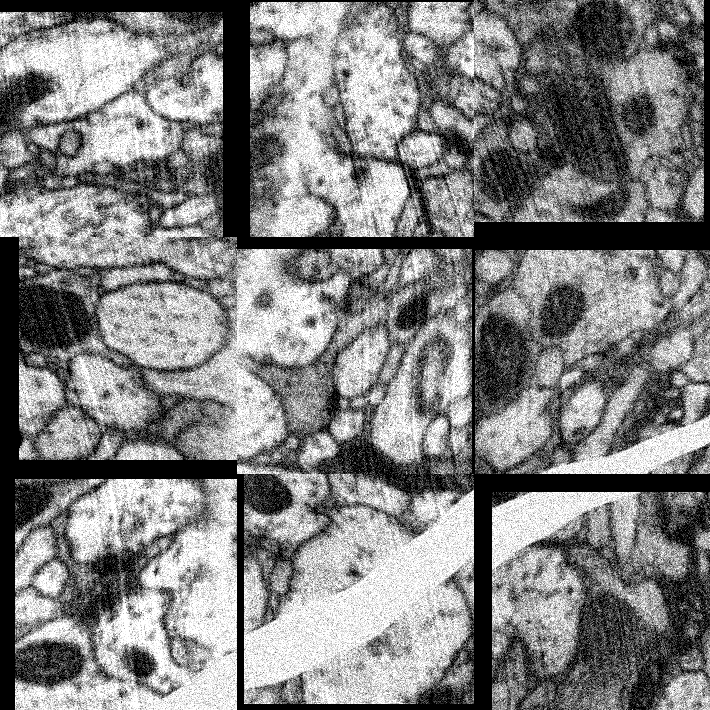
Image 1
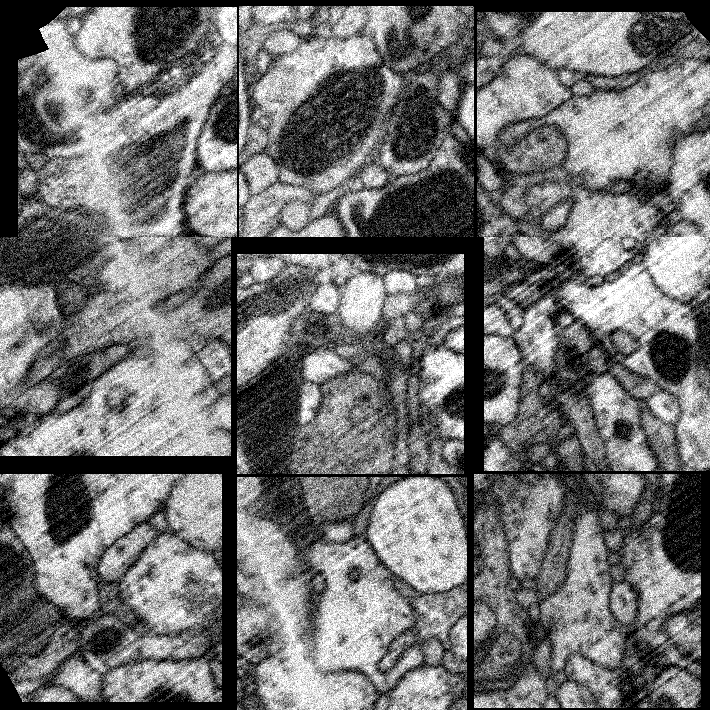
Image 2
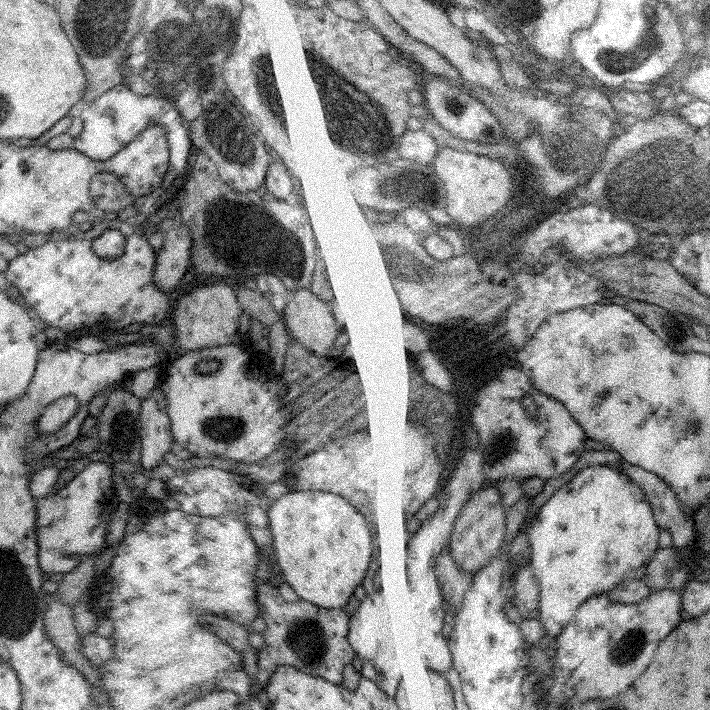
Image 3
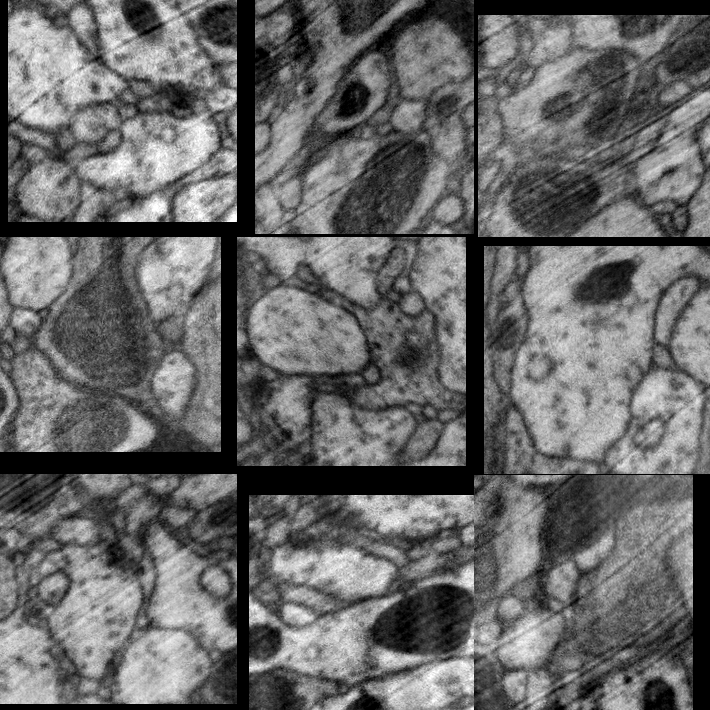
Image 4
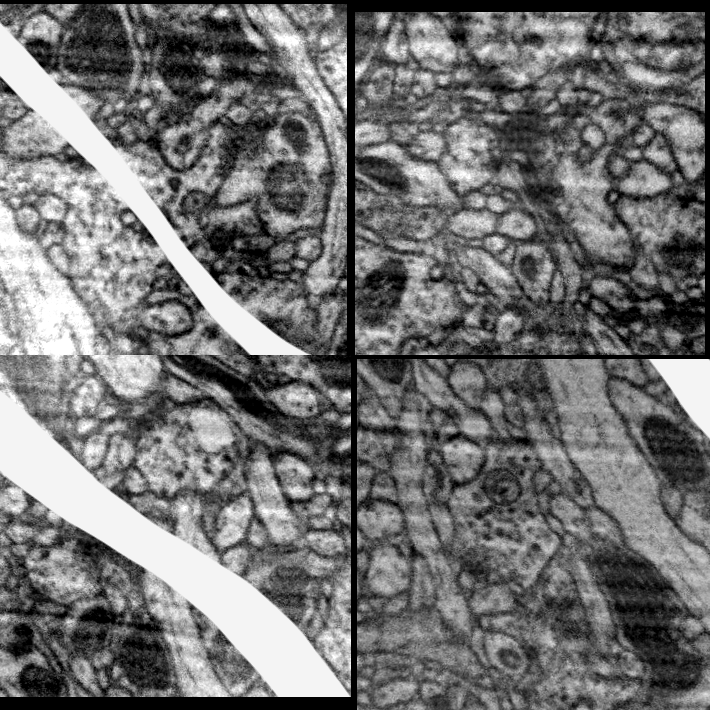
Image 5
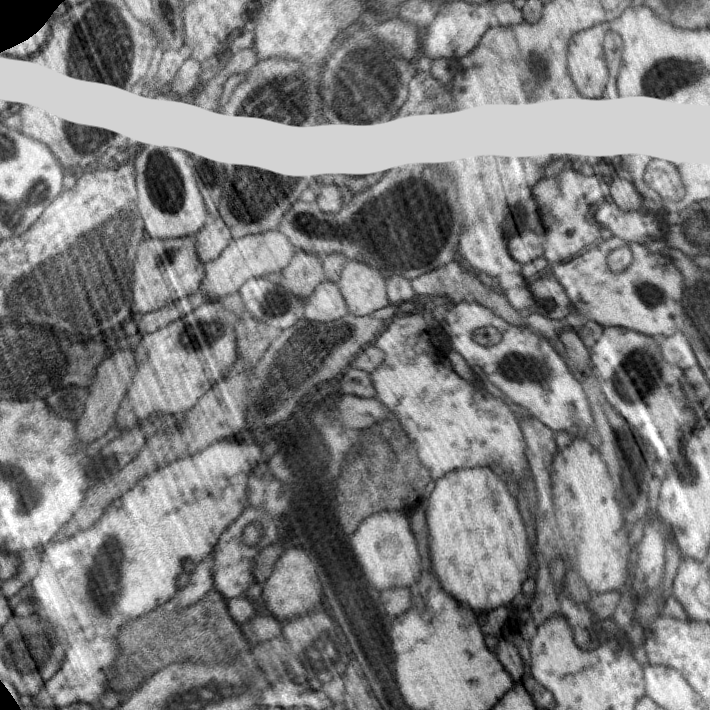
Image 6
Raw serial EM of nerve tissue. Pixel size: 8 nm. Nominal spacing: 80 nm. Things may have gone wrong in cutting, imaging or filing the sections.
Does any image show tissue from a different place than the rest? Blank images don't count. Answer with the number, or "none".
5

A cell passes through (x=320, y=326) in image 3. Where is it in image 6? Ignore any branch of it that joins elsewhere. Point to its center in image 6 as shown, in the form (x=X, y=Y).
(x=361, y=286)

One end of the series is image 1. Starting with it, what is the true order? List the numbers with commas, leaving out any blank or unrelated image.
1, 3, 4, 2, 6

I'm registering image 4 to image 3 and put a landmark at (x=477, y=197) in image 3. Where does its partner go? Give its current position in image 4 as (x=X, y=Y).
(x=443, y=58)

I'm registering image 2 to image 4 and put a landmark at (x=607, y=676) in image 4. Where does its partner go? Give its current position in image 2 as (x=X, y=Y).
(x=415, y=370)

